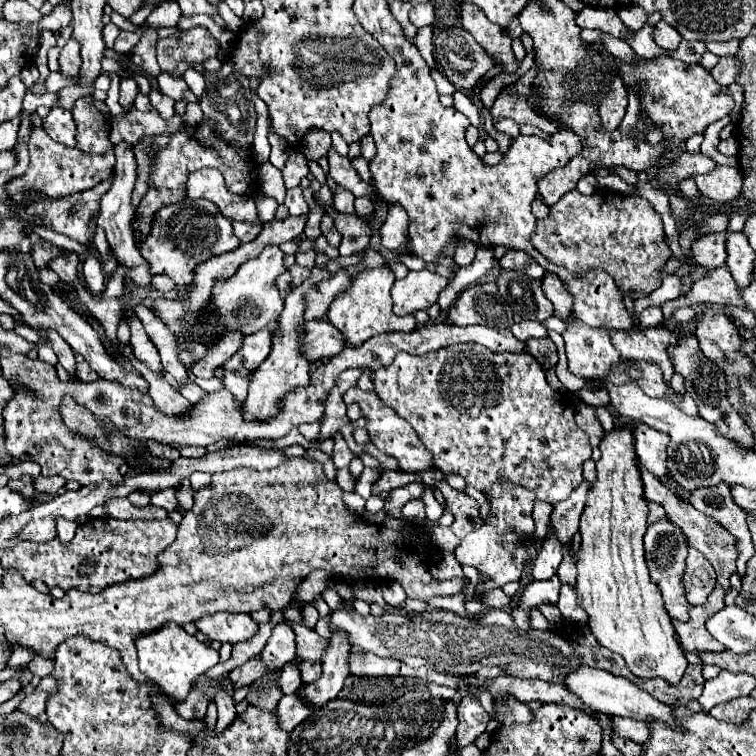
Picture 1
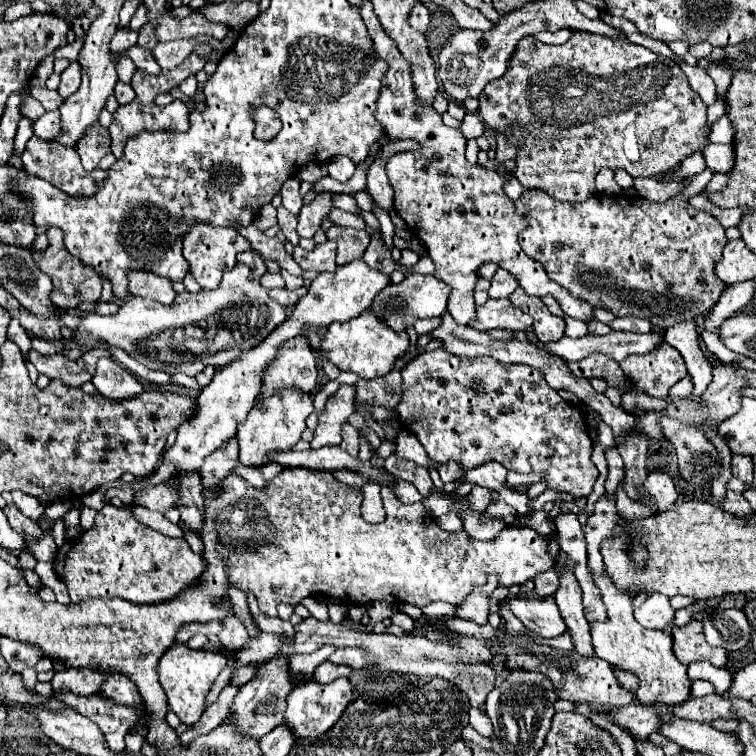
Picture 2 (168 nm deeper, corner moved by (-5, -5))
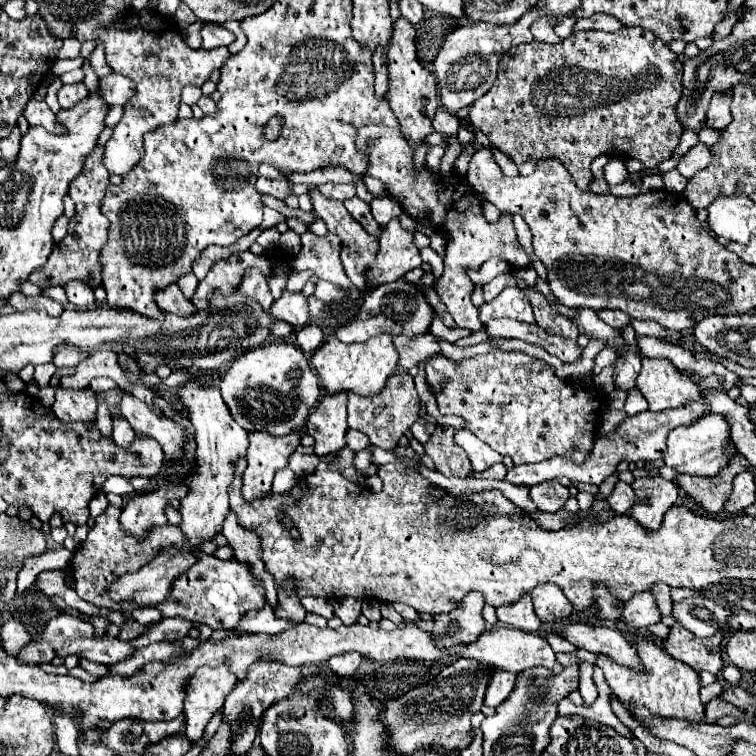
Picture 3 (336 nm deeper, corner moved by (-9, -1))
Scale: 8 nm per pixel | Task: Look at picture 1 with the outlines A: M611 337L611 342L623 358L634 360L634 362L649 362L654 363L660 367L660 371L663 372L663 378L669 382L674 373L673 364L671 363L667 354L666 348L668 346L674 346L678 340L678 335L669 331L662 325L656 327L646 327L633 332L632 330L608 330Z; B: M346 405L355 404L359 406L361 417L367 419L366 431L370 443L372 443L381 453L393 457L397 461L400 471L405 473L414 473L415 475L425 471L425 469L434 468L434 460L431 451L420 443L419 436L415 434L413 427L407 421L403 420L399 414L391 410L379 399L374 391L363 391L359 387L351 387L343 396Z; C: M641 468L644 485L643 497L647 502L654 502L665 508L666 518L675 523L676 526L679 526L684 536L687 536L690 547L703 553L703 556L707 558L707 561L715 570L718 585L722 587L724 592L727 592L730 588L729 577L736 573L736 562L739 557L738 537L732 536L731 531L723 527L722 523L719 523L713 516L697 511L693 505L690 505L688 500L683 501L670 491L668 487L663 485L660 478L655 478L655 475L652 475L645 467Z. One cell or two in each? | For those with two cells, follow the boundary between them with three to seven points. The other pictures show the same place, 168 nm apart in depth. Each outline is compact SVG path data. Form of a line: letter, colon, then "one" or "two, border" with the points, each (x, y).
A: one
B: one
C: one

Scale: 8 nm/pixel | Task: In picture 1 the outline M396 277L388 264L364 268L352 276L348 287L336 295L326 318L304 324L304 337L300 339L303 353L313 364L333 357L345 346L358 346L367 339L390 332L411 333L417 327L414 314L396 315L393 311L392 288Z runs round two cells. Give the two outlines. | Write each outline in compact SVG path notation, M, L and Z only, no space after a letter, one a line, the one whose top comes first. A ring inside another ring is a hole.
M388 264L364 268L352 276L348 287L336 295L326 313L326 319L344 337L348 346L358 346L367 339L390 332L411 333L417 327L414 314L396 315L393 311L392 288L396 277Z
M326 318L306 322L300 342L304 355L313 364L337 355L348 346L343 335Z

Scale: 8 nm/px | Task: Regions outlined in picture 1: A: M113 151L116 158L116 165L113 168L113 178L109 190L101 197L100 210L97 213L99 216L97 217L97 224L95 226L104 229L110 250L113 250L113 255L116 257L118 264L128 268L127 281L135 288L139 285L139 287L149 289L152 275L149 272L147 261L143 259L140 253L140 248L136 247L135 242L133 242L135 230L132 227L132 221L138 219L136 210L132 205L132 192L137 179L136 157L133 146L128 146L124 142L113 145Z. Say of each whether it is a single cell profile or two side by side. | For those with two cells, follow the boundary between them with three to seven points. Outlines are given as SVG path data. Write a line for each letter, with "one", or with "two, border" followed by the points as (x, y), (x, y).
A: one

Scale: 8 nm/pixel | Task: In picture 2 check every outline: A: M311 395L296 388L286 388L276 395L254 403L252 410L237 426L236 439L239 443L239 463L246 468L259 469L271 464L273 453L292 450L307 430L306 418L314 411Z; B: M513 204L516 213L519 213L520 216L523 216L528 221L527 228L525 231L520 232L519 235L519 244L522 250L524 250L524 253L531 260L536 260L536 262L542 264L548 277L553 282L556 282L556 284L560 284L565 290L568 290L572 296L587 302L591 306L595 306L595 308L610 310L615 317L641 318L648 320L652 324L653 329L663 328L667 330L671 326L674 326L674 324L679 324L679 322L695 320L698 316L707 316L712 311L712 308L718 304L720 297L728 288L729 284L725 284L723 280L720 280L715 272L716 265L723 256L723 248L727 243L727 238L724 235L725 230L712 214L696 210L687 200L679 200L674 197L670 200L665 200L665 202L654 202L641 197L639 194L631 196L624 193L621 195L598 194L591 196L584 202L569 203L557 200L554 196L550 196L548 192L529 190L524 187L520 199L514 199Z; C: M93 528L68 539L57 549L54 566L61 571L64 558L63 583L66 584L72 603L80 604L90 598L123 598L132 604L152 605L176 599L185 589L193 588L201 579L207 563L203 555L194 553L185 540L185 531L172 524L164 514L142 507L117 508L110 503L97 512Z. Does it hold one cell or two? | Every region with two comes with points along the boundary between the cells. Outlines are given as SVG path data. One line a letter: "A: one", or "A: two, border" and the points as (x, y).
A: one
B: one
C: two, border (131, 509), (131, 512), (138, 520), (141, 520), (153, 529), (171, 537), (184, 539)

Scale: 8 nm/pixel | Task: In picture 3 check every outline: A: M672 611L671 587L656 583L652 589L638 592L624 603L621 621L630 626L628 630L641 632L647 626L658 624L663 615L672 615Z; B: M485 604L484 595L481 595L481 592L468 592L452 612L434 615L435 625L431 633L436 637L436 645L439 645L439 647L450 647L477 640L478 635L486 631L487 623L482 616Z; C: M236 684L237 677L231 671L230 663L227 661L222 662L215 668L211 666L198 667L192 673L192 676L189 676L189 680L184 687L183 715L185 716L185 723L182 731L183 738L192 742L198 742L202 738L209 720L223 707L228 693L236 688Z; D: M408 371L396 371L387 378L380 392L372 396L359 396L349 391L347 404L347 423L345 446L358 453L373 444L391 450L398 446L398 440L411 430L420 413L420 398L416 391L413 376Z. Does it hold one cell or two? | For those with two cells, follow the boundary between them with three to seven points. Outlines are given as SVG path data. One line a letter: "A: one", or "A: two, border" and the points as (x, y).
A: two, border (650, 589), (659, 611), (663, 614)
B: one
C: one
D: two, border (349, 429), (353, 428), (361, 431), (371, 443)

